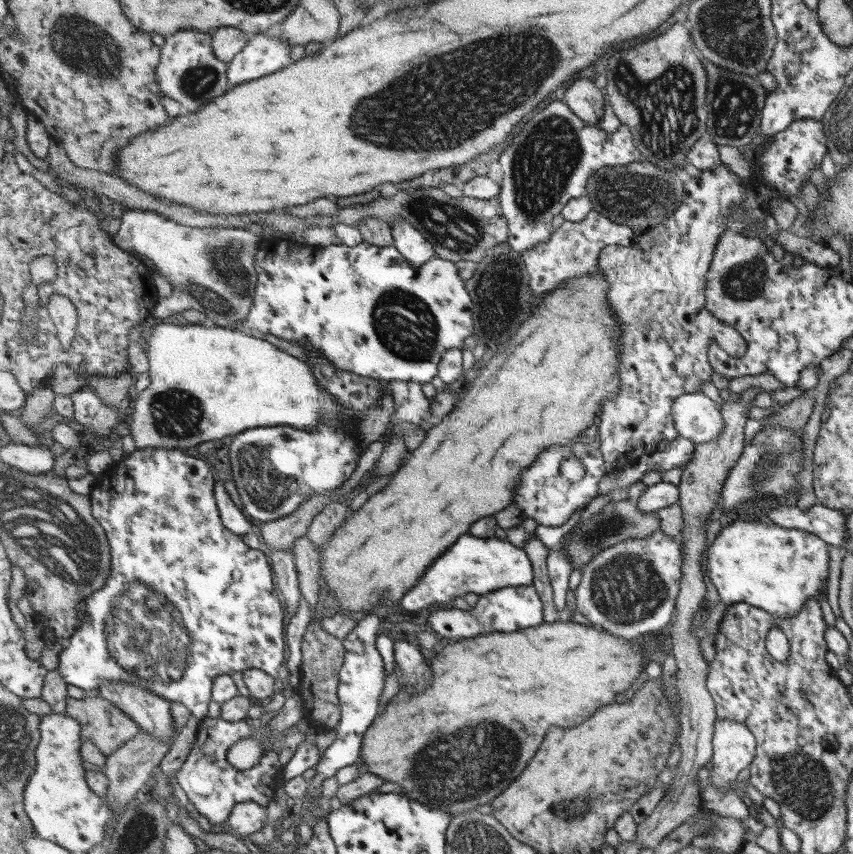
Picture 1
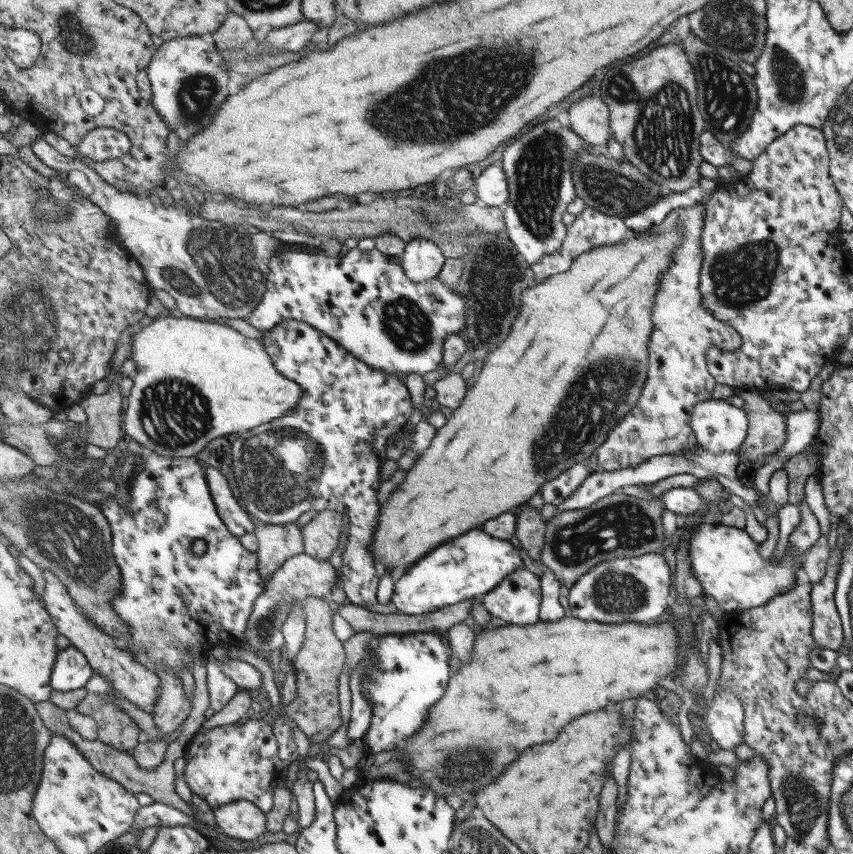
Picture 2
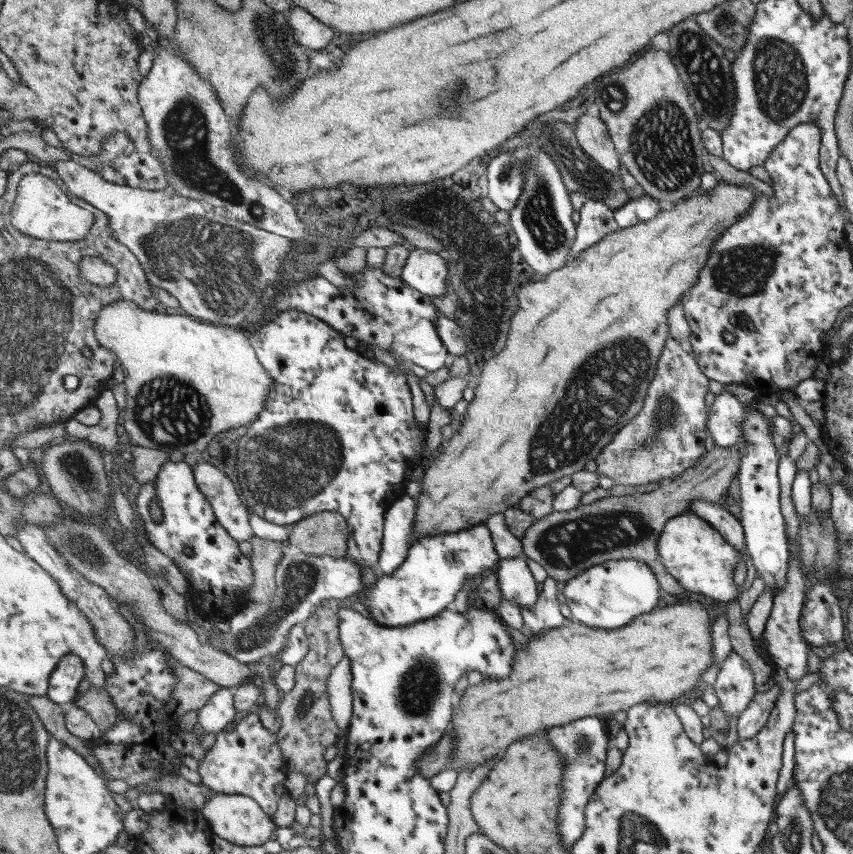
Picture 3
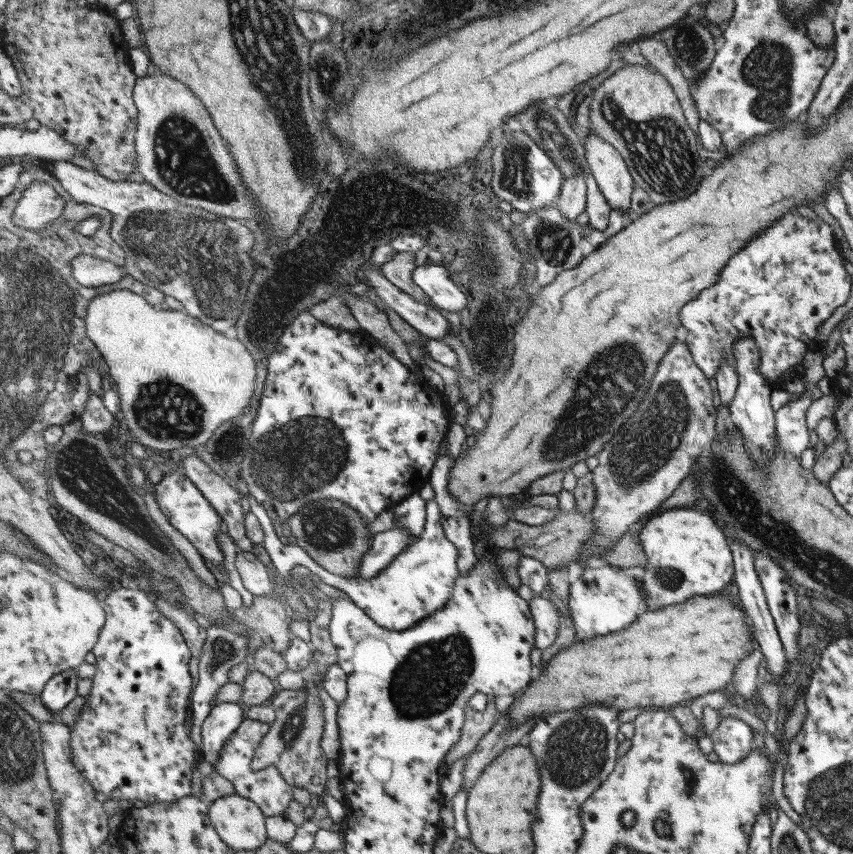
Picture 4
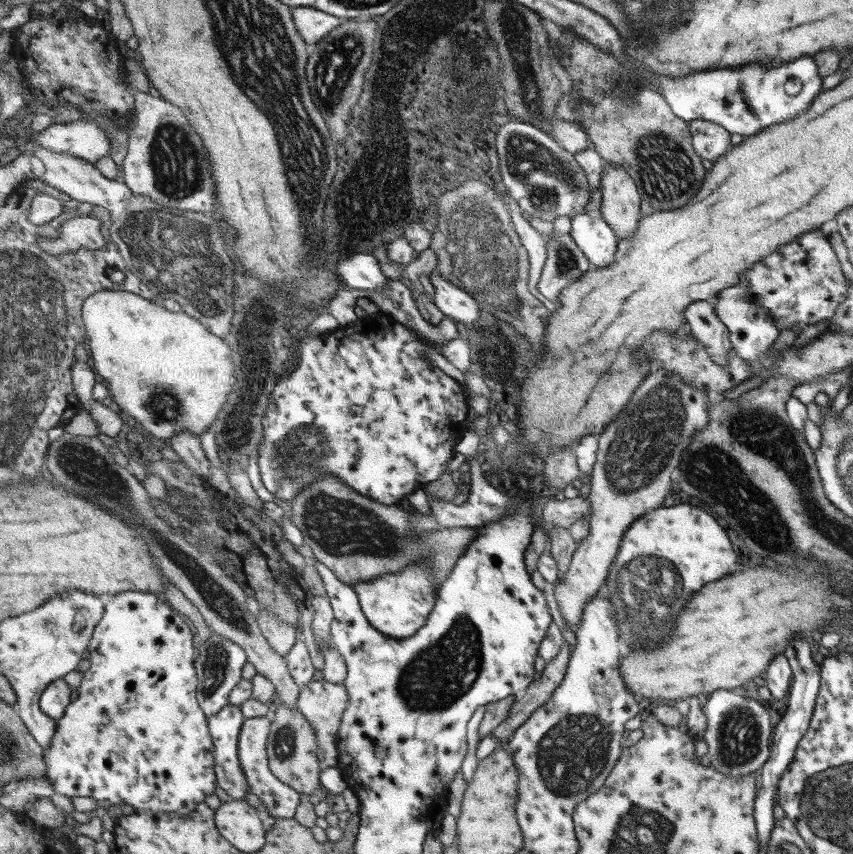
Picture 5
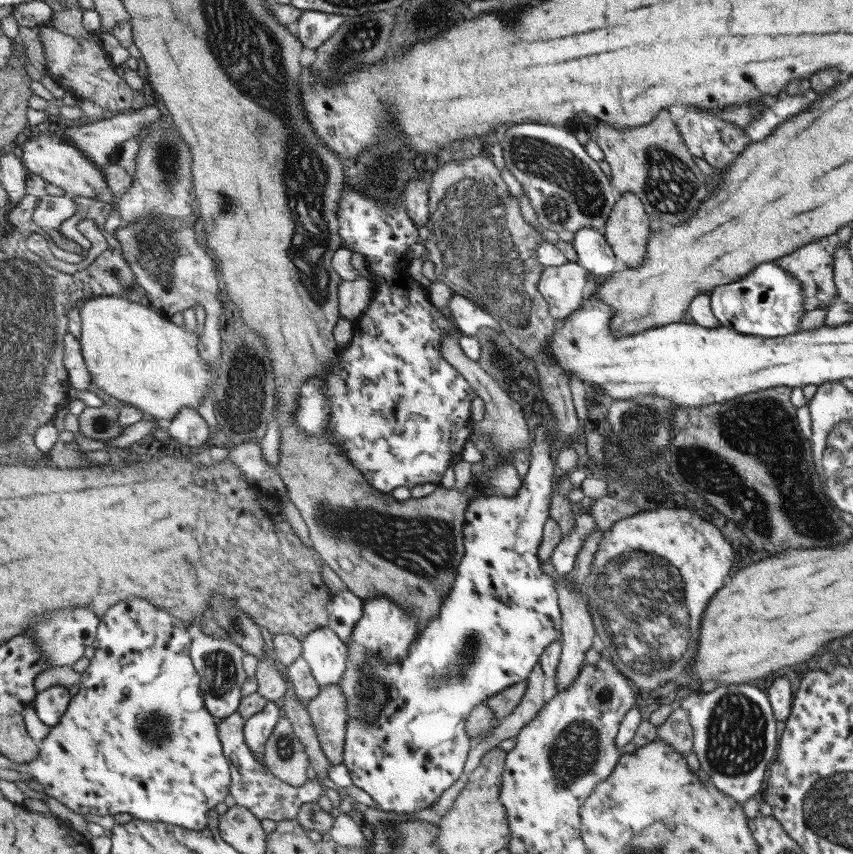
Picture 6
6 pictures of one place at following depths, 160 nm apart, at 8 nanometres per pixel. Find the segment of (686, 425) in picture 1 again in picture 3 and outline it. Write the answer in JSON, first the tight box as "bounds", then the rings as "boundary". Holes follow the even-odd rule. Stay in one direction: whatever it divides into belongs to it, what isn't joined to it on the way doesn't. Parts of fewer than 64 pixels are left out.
{"bounds":[706,386,742,447],"boundary":[[[727,386],[715,392],[715,398],[706,414],[706,430],[714,444],[731,447],[741,440],[742,405]]]}

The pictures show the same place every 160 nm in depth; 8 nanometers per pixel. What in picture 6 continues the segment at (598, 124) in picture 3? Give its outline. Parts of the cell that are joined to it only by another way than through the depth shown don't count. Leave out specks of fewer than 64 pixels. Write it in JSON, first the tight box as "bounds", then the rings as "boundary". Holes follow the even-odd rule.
{"bounds":[605,193,649,268],"boundary":[[[625,193],[615,202],[605,226],[607,243],[613,248],[621,266],[637,268],[646,258],[649,224],[642,202],[635,193]]]}

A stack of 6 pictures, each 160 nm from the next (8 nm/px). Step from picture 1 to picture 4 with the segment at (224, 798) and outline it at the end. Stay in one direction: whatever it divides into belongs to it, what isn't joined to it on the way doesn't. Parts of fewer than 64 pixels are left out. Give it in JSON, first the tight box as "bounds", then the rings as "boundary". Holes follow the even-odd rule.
{"bounds":[214,718,293,816],"boundary":[[[247,718],[241,727],[229,737],[221,753],[219,762],[214,767],[214,774],[228,778],[234,785],[237,794],[257,803],[266,816],[283,816],[293,802],[293,787],[289,786],[286,777],[277,766],[268,766],[263,770],[253,770],[253,760],[257,756],[258,746],[270,733],[271,725],[267,722]]]}

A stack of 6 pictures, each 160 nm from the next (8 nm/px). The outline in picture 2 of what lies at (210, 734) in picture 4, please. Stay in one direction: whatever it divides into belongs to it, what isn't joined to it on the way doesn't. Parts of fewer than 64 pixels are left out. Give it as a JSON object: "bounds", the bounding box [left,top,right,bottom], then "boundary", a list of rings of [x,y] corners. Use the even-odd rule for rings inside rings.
{"bounds":[206,659,240,712],"boundary":[[[210,659],[206,667],[210,707],[215,712],[223,710],[240,691],[240,687],[223,673],[221,665],[221,662]]]}

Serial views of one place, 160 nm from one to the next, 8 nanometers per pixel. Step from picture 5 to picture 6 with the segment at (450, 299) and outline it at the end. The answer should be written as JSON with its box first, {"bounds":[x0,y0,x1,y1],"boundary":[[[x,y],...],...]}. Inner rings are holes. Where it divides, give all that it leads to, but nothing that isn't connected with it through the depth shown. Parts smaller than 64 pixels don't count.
{"bounds":[452,293,501,336],"boundary":[[[454,293],[452,301],[452,318],[459,335],[477,336],[481,328],[501,330],[499,322],[489,312],[481,308],[478,302]]]}

